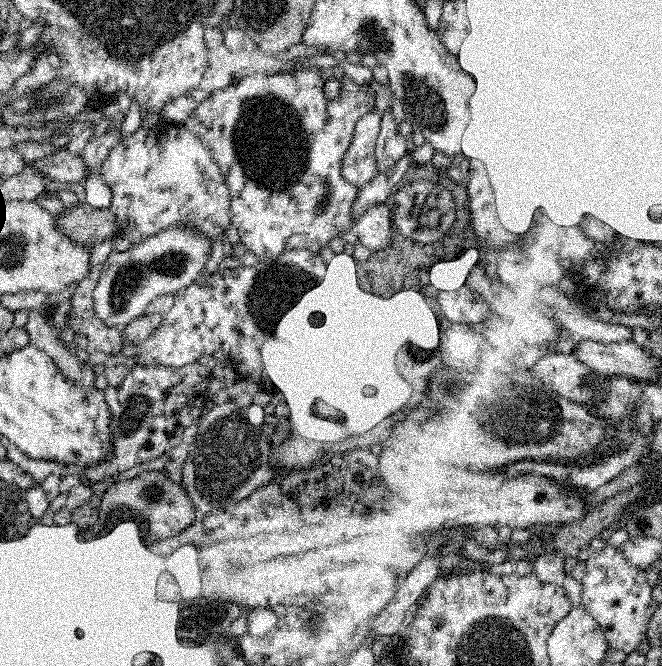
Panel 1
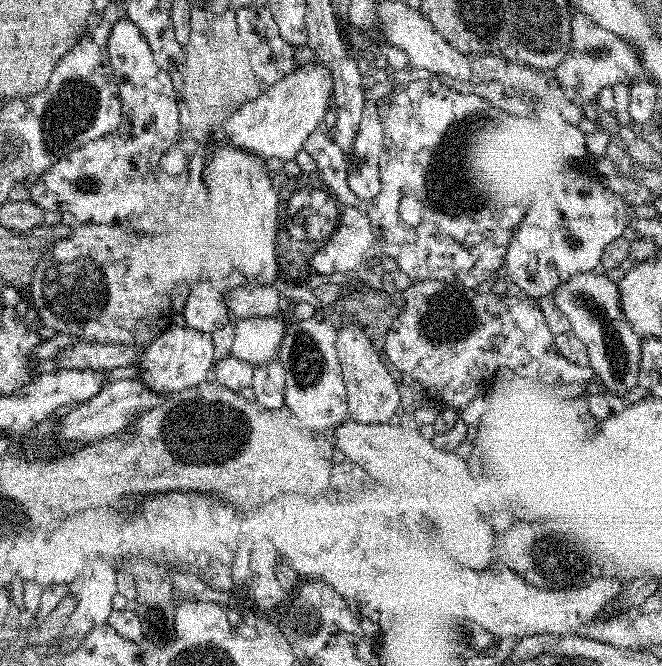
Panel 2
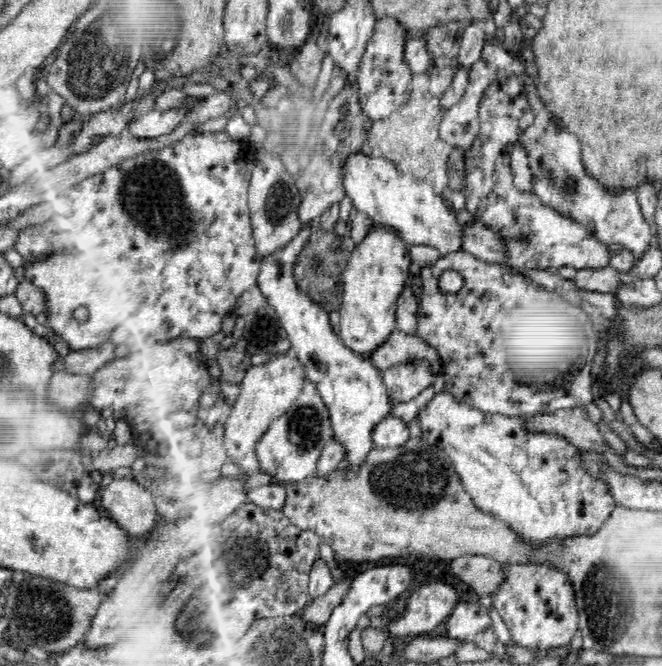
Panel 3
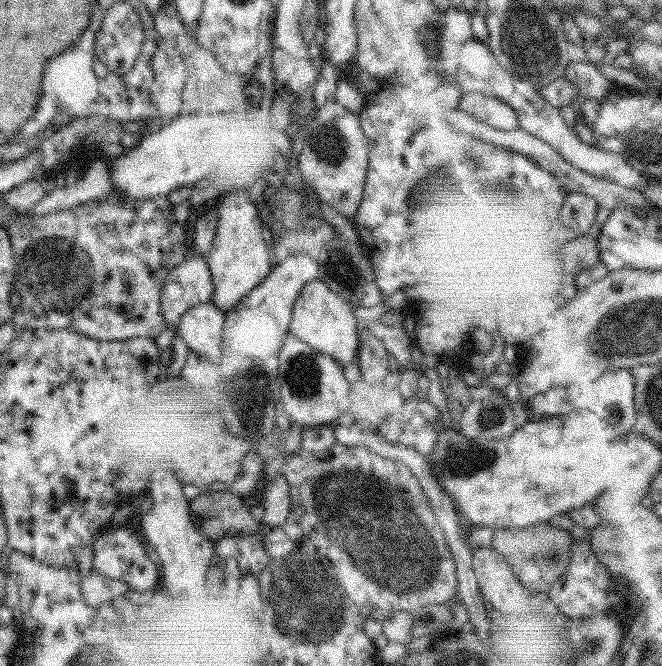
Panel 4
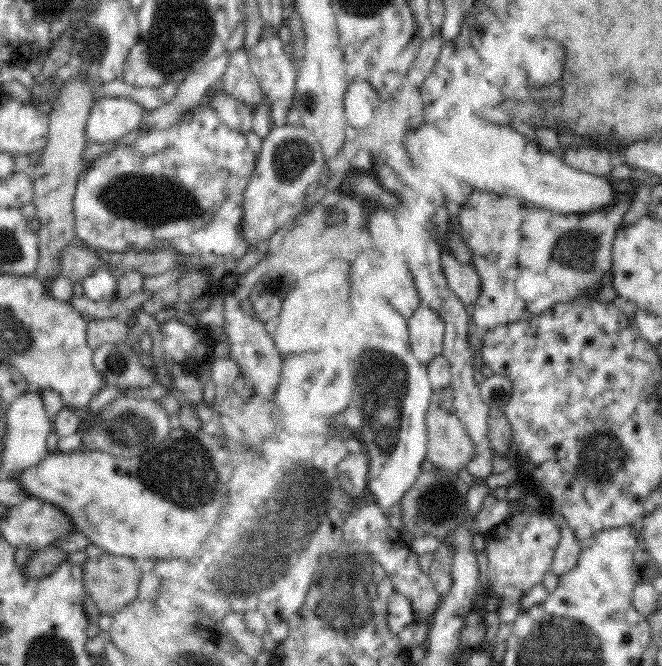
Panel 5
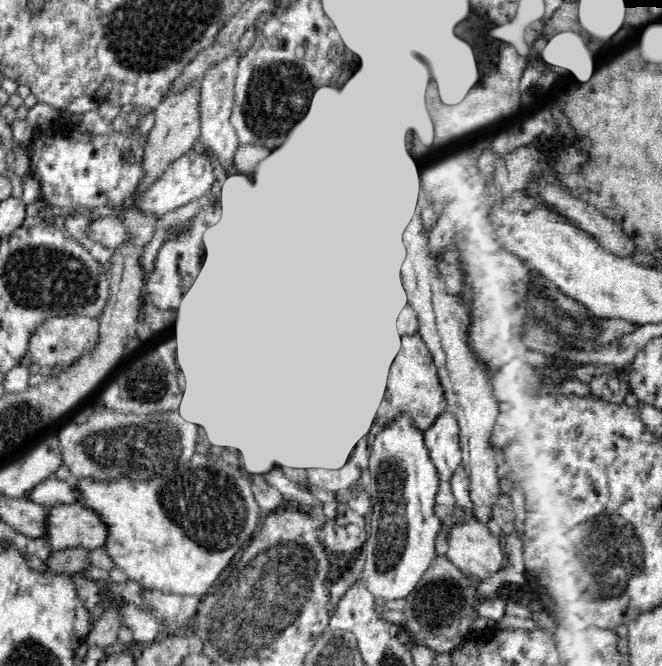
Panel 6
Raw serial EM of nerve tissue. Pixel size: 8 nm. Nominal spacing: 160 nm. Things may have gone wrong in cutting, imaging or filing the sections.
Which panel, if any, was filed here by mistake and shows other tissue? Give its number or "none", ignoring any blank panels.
none

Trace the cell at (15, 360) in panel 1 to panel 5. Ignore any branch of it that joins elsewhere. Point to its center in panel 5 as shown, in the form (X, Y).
(130, 507)

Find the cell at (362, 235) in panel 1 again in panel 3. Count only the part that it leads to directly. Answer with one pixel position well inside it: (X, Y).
(355, 391)

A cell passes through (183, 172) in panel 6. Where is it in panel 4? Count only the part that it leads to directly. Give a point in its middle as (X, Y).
(488, 110)

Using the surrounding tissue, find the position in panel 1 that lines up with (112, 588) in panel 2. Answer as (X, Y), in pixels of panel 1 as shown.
(589, 571)

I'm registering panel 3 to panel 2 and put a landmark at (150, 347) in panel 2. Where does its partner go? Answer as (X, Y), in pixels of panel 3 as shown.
(465, 406)

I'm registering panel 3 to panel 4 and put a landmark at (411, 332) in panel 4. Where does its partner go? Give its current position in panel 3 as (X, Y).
(191, 386)

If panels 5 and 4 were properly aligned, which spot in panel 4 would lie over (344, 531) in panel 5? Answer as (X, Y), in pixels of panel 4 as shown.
(301, 538)

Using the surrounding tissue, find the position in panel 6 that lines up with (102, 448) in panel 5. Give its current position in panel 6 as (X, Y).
(117, 467)

